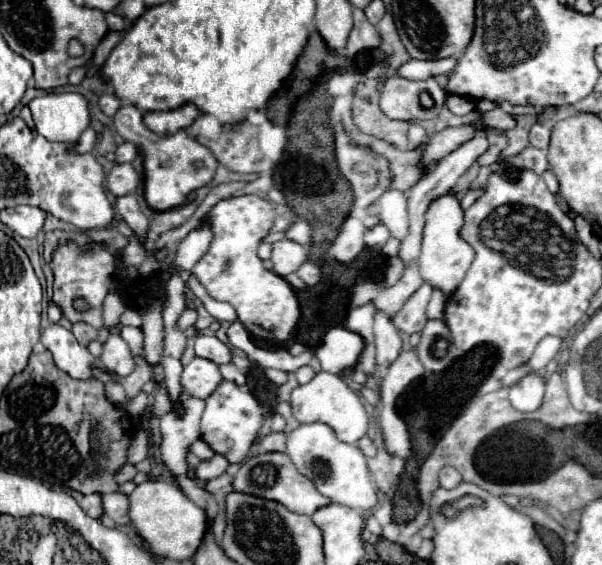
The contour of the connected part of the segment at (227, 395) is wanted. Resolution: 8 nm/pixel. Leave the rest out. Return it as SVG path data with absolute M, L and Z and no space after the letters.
M222 380L212 396L206 398L206 410L202 414L200 438L218 454L224 454L230 464L242 462L248 454L250 444L256 440L256 434L262 426L264 414L260 412L260 404L250 392L244 392L238 384Z

